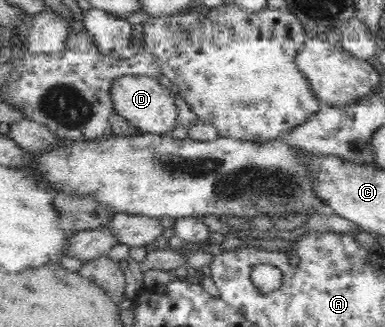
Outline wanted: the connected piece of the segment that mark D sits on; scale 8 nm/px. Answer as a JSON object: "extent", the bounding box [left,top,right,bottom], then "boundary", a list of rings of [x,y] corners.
{"extent":[113,77,180,135],"boundary":[[[123,77],[113,86],[113,100],[116,113],[128,120],[141,134],[153,133],[167,135],[180,127],[178,106],[180,100],[172,96],[168,88],[164,88],[158,80],[149,77]]]}

